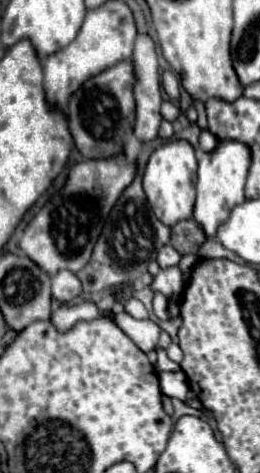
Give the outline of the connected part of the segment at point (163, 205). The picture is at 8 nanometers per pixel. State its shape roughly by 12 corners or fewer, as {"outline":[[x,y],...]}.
{"outline":[[188,140],[154,150],[144,192],[158,220],[192,216],[196,156]]}

